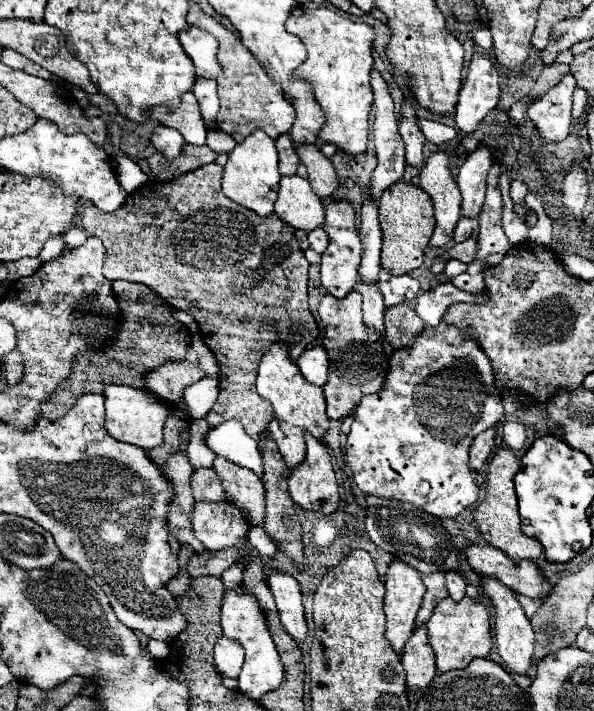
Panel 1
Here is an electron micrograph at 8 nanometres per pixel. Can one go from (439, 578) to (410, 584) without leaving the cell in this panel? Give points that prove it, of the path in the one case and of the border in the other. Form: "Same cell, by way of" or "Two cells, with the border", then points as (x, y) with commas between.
Two cells, with the border (414, 628), (417, 613), (421, 608), (422, 600), (424, 599), (426, 593), (426, 587), (423, 583), (422, 575)

